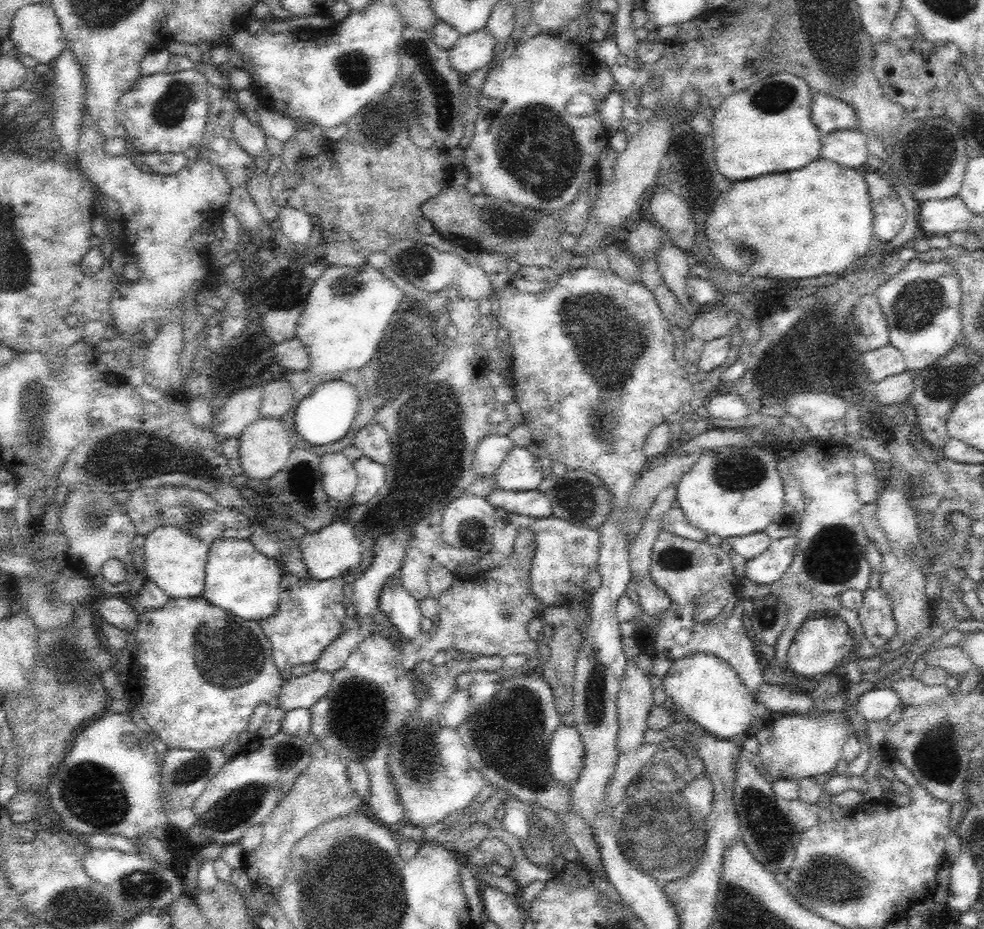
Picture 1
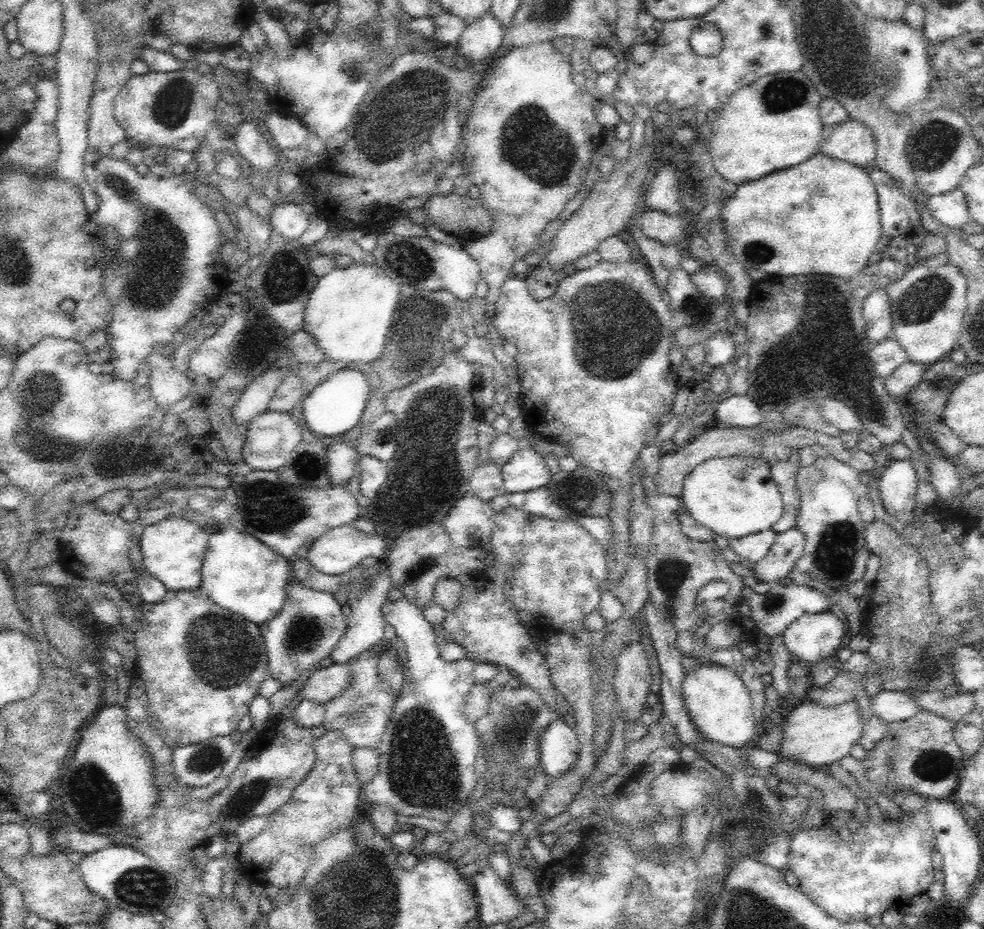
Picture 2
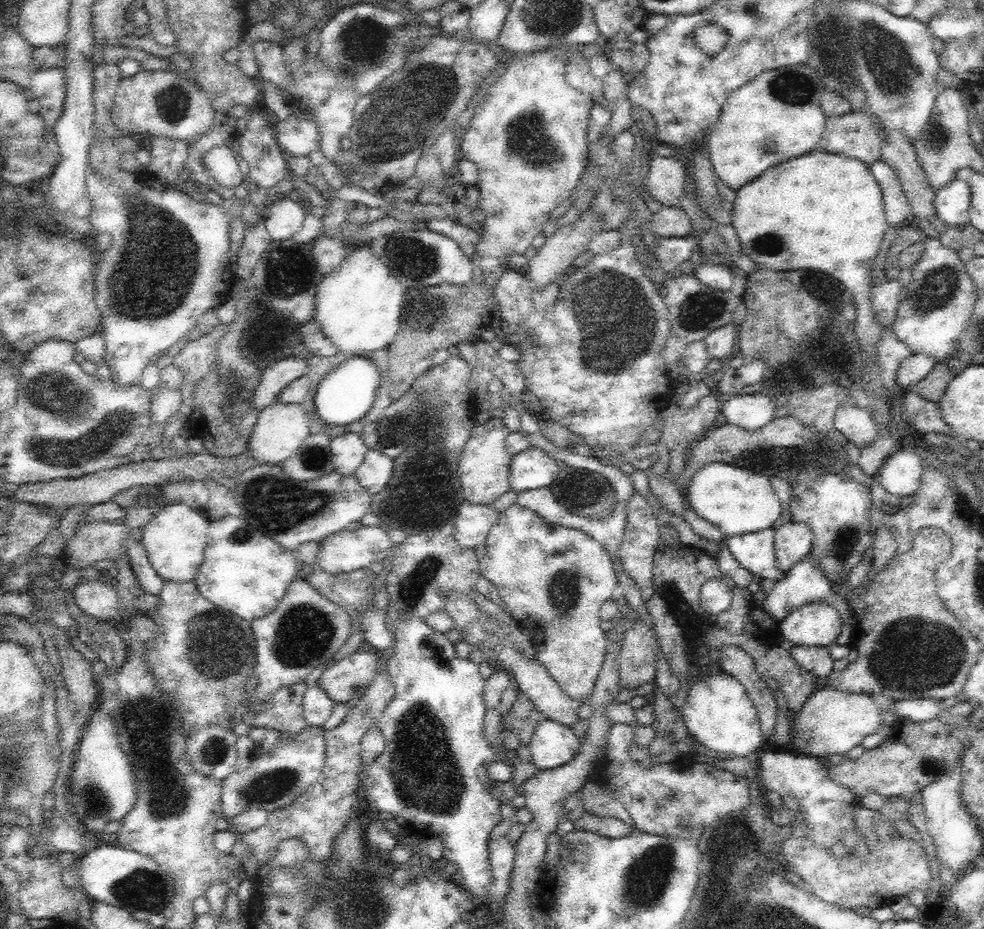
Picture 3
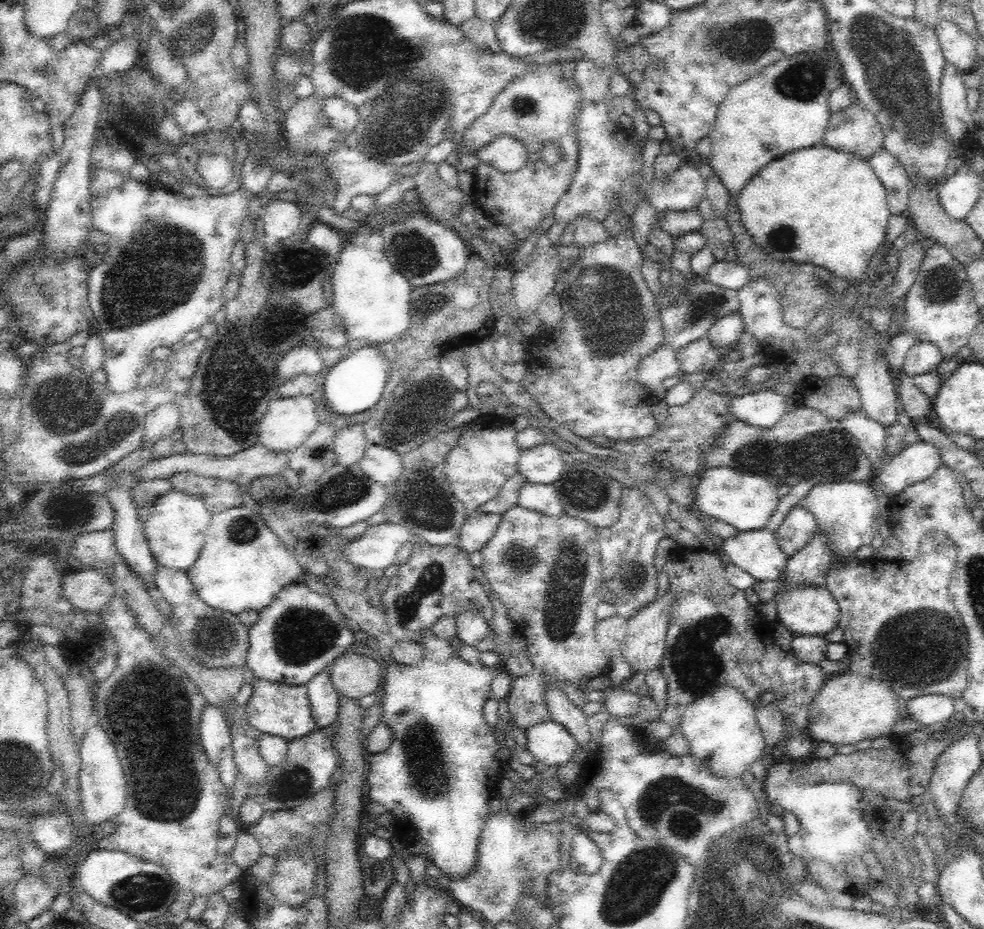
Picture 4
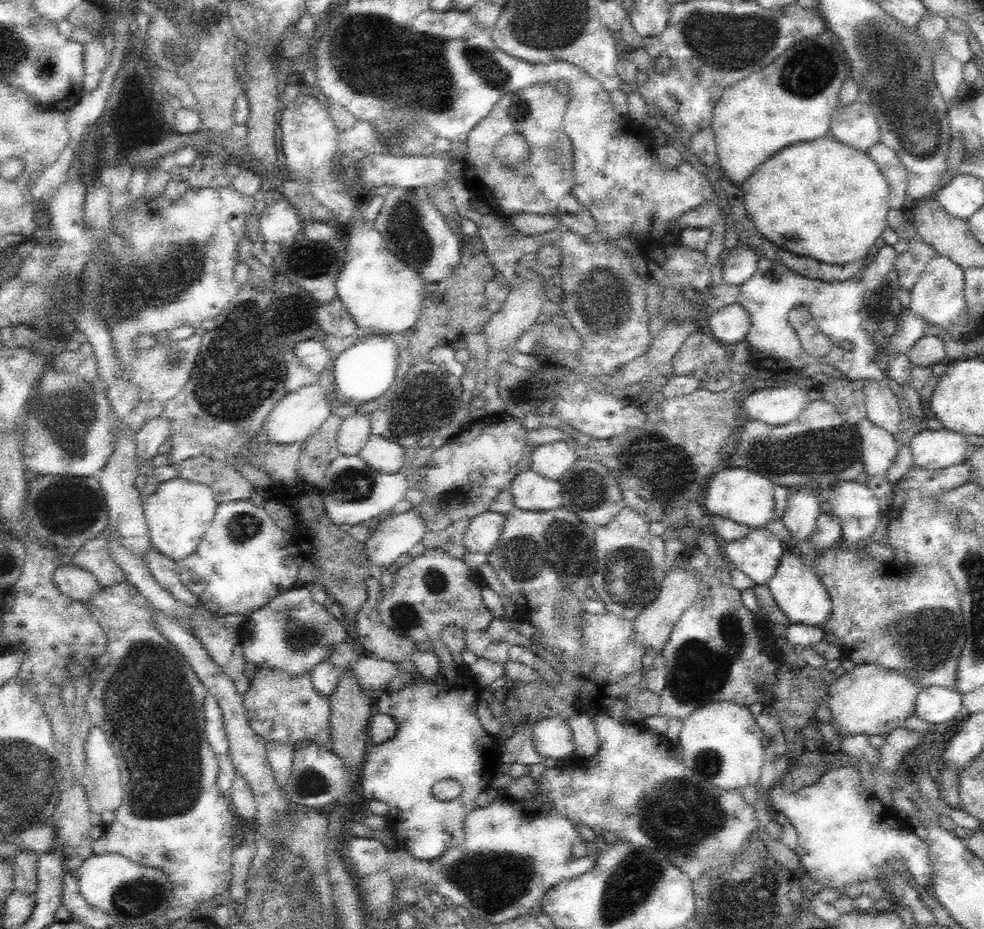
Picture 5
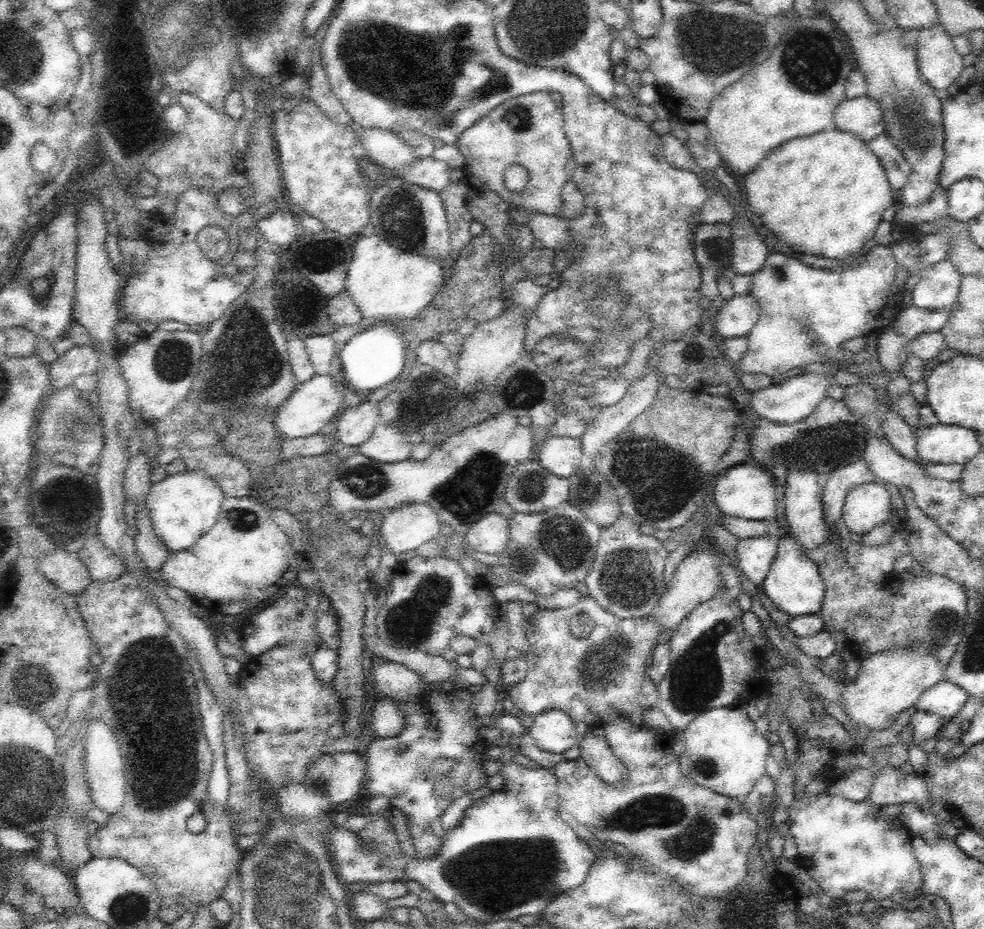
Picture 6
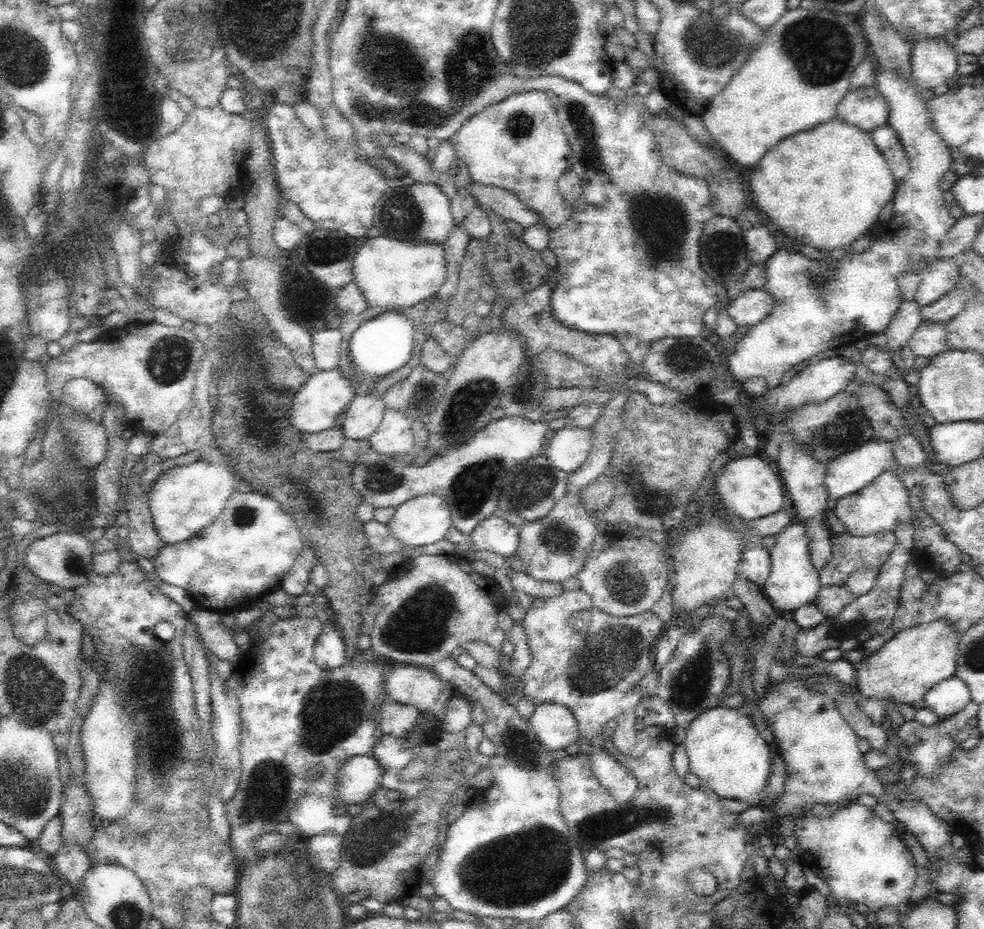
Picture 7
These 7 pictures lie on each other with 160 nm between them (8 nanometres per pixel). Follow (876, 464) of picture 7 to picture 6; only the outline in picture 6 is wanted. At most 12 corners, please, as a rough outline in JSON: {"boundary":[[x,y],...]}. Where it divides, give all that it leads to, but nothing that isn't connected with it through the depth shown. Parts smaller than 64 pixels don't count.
{"boundary":[[863,458],[829,472],[823,488],[828,528],[841,519],[848,490],[874,482]]}

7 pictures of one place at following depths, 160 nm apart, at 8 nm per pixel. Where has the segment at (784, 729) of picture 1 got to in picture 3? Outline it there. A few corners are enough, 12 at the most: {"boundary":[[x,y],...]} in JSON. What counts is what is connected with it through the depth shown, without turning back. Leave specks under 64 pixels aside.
{"boundary":[[820,686],[794,715],[792,748],[845,754],[883,725],[864,692]]}

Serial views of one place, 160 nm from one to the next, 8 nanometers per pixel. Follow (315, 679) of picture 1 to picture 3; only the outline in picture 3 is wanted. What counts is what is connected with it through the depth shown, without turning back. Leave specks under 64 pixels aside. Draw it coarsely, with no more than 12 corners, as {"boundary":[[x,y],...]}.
{"boundary":[[357,650],[317,685],[335,704],[357,702],[378,672],[376,654]]}

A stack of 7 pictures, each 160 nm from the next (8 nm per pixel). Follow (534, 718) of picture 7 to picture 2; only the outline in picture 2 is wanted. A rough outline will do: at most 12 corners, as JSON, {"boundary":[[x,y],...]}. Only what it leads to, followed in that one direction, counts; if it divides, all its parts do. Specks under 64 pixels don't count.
{"boundary":[[561,717],[544,730],[540,767],[549,779],[569,772],[579,753]]}

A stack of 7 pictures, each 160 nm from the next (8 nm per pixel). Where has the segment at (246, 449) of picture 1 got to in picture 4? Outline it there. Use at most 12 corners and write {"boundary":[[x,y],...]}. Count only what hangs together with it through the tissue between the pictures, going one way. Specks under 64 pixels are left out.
{"boundary":[[311,396],[278,398],[258,442],[289,453],[320,423]]}

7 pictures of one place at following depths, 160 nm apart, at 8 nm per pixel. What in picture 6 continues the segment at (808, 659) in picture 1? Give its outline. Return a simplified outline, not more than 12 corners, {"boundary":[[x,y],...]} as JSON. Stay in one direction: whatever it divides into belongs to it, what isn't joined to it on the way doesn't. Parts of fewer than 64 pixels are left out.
{"boundary":[[782,533],[762,584],[792,617],[819,613],[818,565]]}

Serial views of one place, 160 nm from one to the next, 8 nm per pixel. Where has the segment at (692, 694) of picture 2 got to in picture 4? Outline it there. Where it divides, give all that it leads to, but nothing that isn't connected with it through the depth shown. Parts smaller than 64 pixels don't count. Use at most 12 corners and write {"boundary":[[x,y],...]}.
{"boundary":[[718,686],[681,710],[690,754],[740,777],[766,744],[755,706]]}

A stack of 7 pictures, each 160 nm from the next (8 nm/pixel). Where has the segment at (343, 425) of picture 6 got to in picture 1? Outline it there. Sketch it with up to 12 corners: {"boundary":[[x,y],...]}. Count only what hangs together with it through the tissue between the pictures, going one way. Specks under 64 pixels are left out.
{"boundary":[[342,452],[324,454],[322,487],[331,502],[350,500],[358,484]]}

